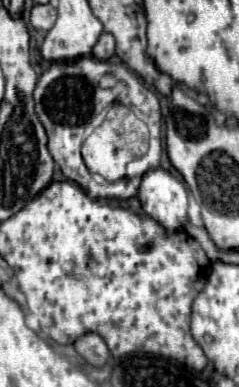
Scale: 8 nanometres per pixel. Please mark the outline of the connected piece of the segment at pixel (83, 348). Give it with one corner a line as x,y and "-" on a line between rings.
84,334
74,342
76,352
90,364
90,366
104,366
110,358
110,350
106,342
98,334

